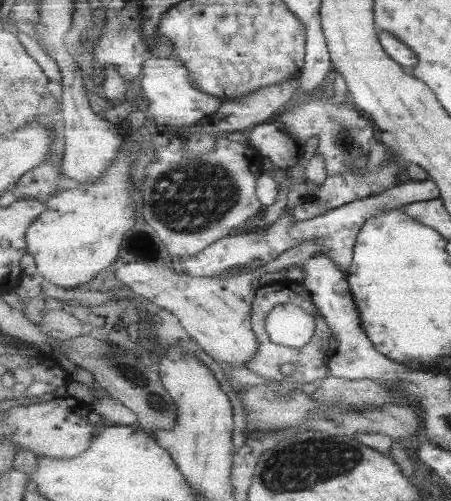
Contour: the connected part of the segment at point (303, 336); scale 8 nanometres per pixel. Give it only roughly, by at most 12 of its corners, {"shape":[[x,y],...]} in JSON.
{"shape":[[278,304],[266,318],[275,344],[303,348],[318,324],[296,304]]}

